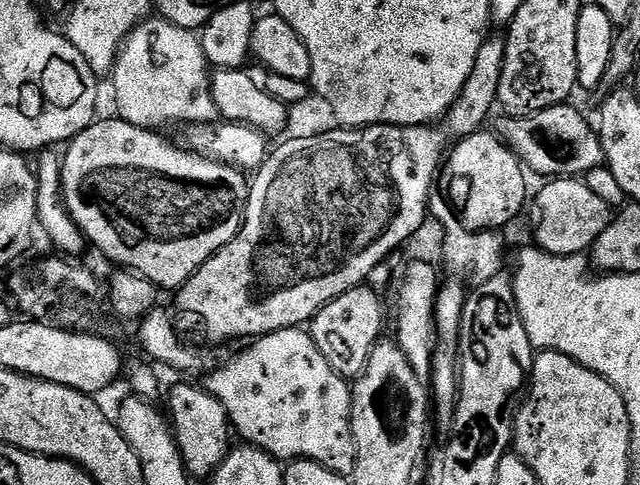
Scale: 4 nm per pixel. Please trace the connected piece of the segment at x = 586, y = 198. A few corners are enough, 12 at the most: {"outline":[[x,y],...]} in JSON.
{"outline":[[559,177],[533,198],[537,248],[577,257],[612,220],[585,180]]}

